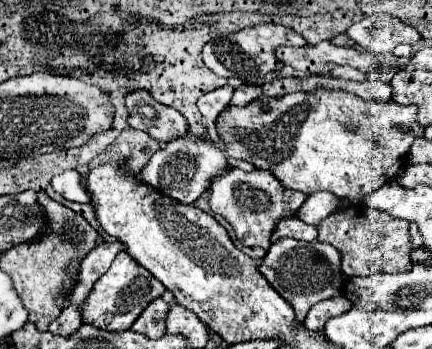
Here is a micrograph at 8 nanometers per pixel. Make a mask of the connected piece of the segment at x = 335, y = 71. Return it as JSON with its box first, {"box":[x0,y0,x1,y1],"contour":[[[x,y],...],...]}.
{"box":[328,66,368,82],"contour":[[[328,66],[328,68],[330,68],[332,78],[344,78],[344,80],[356,80],[356,82],[368,80],[368,76],[356,68],[348,68],[348,66]]]}

